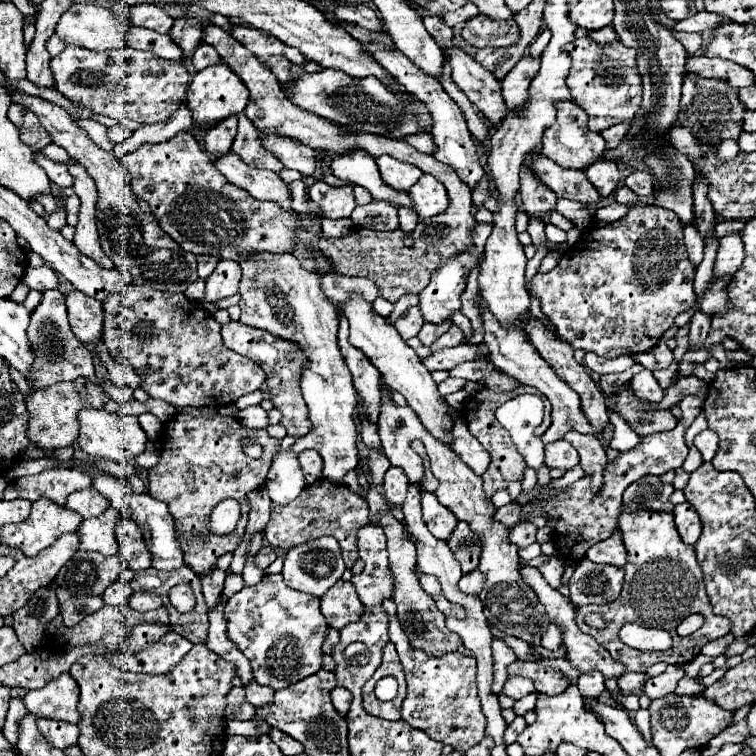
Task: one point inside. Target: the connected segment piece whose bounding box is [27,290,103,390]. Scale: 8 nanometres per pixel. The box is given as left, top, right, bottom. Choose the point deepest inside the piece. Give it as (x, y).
(59, 355)

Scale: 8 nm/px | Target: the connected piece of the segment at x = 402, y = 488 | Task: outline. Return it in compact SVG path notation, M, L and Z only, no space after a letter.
M391 466L385 474L385 480L383 480L383 488L385 488L385 496L389 502L393 504L401 504L405 500L405 494L407 494L407 488L409 488L409 480L407 476L403 474L403 470Z

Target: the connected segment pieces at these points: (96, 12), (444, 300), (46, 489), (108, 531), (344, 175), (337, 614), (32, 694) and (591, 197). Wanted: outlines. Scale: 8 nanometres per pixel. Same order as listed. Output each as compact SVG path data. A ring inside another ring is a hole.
M73 4L59 20L57 24L57 36L65 42L65 44L77 44L81 48L89 48L89 50L119 50L127 46L127 34L131 32L133 24L129 20L119 18L117 14L113 14L111 10L103 8L103 6L95 6L95 4Z
M478 223L473 235L473 242L465 252L455 254L453 258L449 258L447 262L439 264L439 270L435 270L435 274L431 274L431 282L429 286L419 294L419 308L423 312L425 322L443 322L447 318L451 318L451 314L455 310L461 308L461 294L467 286L467 274L471 272L471 268L477 266L481 254L484 253L484 246L493 229L492 224Z
M51 468L37 476L23 476L19 480L13 480L5 490L5 500L25 498L29 502L35 502L37 498L45 496L59 506L65 506L69 494L89 488L91 476L81 468Z
M111 506L101 516L83 520L79 526L81 550L97 550L105 556L119 552L119 542L115 542L115 526L119 522L119 512Z
M355 150L351 154L337 154L333 156L331 162L333 174L341 180L347 180L355 186L363 186L371 192L373 200L383 200L389 202L391 206L405 206L405 208L413 208L411 206L411 198L407 192L399 192L395 188L389 188L381 174L379 168L375 164L375 158L371 154L367 154L365 150Z
M339 580L327 594L321 596L321 612L331 628L341 630L349 622L357 622L363 614L363 604L351 582Z
M61 674L47 682L47 686L39 690L29 690L23 698L25 708L33 716L51 718L51 720L65 720L71 724L79 722L77 712L79 700L79 686L71 674Z
M539 156L531 168L537 178L557 194L557 198L569 198L583 204L601 202L601 196L591 182L587 182L587 176L581 170L565 170L545 156Z

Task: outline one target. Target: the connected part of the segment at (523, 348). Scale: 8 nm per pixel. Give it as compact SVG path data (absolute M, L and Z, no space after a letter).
M479 296L479 308L481 308L481 318L483 318L483 328L485 328L485 336L483 342L487 344L491 356L489 360L495 364L495 368L499 368L501 372L507 372L511 376L515 376L517 380L521 380L527 386L537 388L541 394L545 394L545 398L549 398L553 410L551 410L551 426L549 430L543 434L543 442L555 442L561 440L563 434L567 434L567 430L577 430L581 434L593 434L597 436L599 430L595 430L589 422L587 416L581 410L581 402L579 396L575 394L575 390L571 390L557 374L555 370L551 370L551 366L547 366L547 362L543 362L543 358L539 356L539 352L531 346L531 342L527 342L523 330L507 330L507 326L499 326L499 320L487 310L483 296Z

